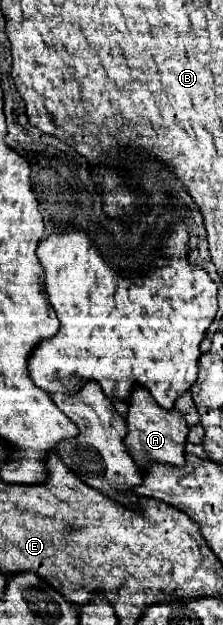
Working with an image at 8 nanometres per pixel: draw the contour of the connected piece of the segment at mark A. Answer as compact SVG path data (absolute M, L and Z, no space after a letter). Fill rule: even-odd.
M134 386L132 394L128 398L126 428L128 428L128 434L124 438L124 444L140 468L146 468L148 462L184 466L184 442L186 442L186 434L188 434L188 424L186 424L184 416L176 408L172 408L172 416L170 416L164 408L160 408L152 400L150 392L142 386Z

